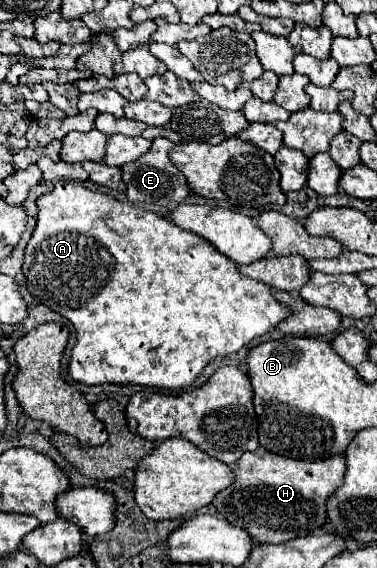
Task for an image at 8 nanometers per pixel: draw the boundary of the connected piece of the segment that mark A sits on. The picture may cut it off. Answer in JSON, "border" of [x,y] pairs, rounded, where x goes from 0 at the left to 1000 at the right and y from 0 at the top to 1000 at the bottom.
{"border":[[[180,317],[149,320],[133,338],[101,345],[95,363],[101,363],[95,401],[85,408],[85,419],[69,430],[58,482],[69,486],[69,507],[80,511],[80,518],[95,518],[101,528],[111,528],[133,546],[180,560],[202,577],[207,602],[191,613],[191,630],[180,641],[180,658],[202,673],[228,678],[371,676],[371,680],[414,680],[414,683],[440,683],[440,687],[477,687],[477,683],[504,680],[562,630],[599,627],[610,620],[637,616],[668,595],[716,585],[737,567],[748,567],[769,553],[759,539],[727,528],[721,511],[706,500],[690,500],[684,493],[663,493],[631,482],[631,468],[610,461],[610,454],[584,451],[578,440],[568,440],[552,426],[515,419],[515,412],[493,405],[472,405],[472,398],[456,398],[456,391],[414,380],[408,373],[387,373],[350,359],[324,359],[286,342],[244,338],[228,327],[180,320]]]}

